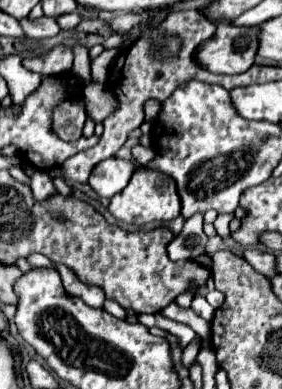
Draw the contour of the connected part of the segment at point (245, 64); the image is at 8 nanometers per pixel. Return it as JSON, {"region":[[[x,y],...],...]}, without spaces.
{"region":[[[223,24],[199,46],[197,62],[215,74],[243,74],[253,64],[257,42],[255,28]]]}

